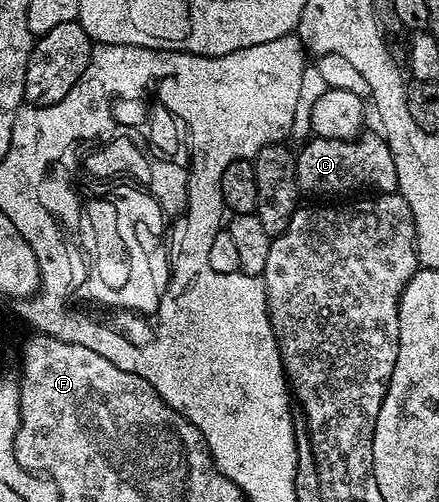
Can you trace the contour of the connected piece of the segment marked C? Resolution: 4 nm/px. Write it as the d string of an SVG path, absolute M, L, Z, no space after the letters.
M367 130L351 140L311 138L300 148L303 149L298 149L295 169L299 187L304 193L343 198L346 192L359 192L362 188L376 188L376 193L391 194L399 187L397 166L393 166L393 154L382 135L375 133L374 136Z

